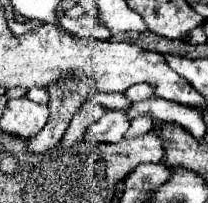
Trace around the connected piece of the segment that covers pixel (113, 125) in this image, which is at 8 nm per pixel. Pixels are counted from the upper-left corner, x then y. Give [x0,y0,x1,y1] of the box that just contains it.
[86,111,130,143]

